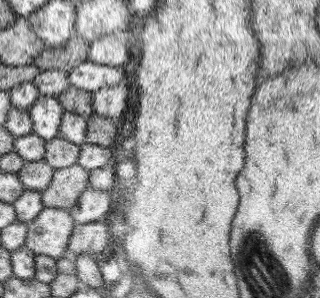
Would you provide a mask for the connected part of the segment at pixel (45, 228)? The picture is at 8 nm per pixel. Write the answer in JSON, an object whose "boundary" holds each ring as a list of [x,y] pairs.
{"boundary":[[[44,207],[32,222],[27,223],[26,246],[39,255],[49,256],[56,260],[63,258],[75,224],[68,210]]]}

